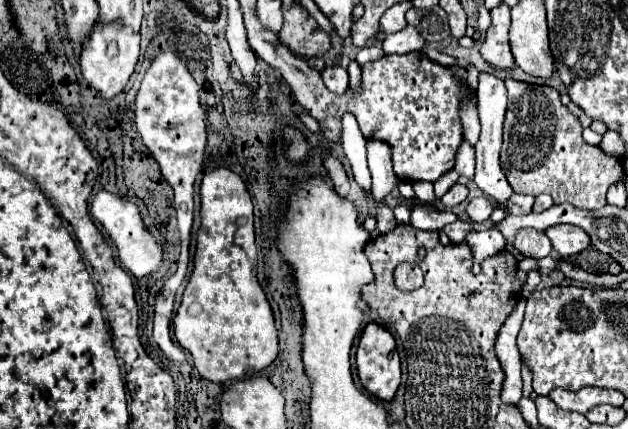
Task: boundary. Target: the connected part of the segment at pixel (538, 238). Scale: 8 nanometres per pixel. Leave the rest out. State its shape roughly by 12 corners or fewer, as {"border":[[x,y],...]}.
{"border":[[524,228],[516,250],[528,258],[544,258],[552,246],[544,232]]}

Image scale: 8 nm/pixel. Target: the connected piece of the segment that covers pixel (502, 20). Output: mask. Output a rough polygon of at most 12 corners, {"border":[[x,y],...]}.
{"border":[[494,8],[480,54],[494,70],[512,70],[510,8]]}

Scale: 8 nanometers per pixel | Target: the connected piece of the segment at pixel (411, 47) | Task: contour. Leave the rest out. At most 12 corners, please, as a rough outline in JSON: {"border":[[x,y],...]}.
{"border":[[412,26],[388,34],[386,54],[420,52],[426,40]]}

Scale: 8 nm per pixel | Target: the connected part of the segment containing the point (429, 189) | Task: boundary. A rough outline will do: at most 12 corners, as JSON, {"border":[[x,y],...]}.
{"border":[[430,182],[412,186],[420,202],[434,202],[434,186]]}

